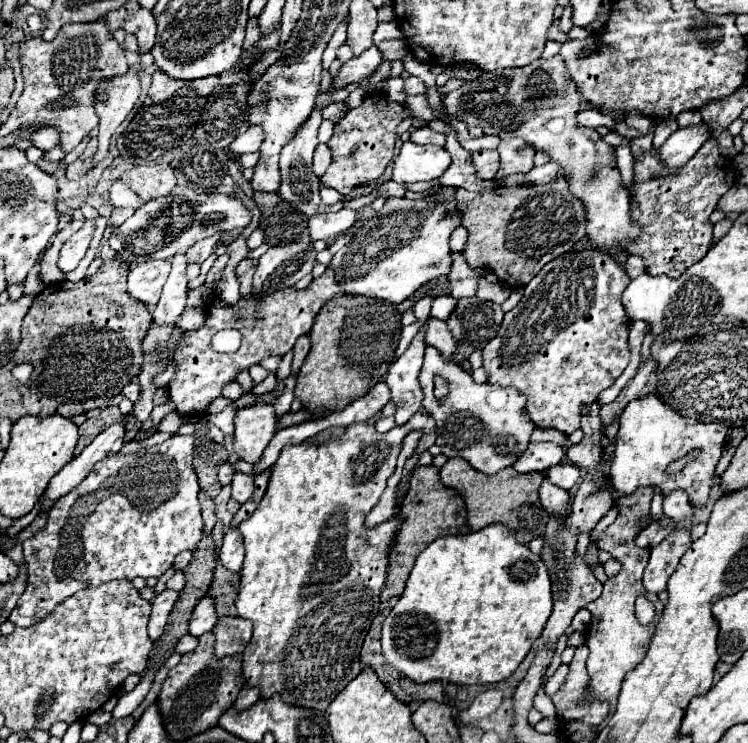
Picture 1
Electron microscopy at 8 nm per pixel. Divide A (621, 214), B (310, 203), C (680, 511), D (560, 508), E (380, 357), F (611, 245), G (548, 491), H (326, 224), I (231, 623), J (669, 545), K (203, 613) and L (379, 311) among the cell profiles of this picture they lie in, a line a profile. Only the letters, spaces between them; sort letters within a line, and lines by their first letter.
A F
B
C
D G
E L
H
I
J
K

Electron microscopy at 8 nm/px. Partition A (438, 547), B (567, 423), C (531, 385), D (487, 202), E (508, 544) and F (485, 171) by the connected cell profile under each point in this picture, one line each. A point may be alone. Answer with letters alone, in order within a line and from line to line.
A E
B C
D
F

